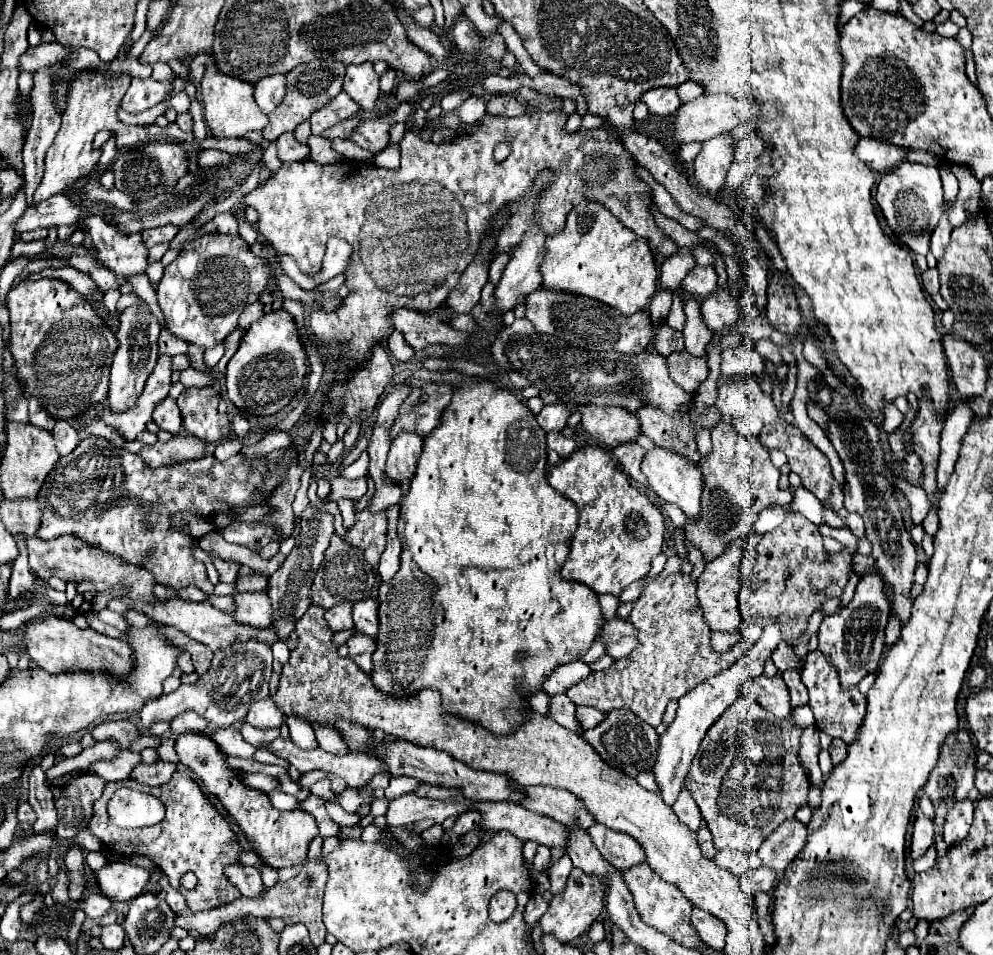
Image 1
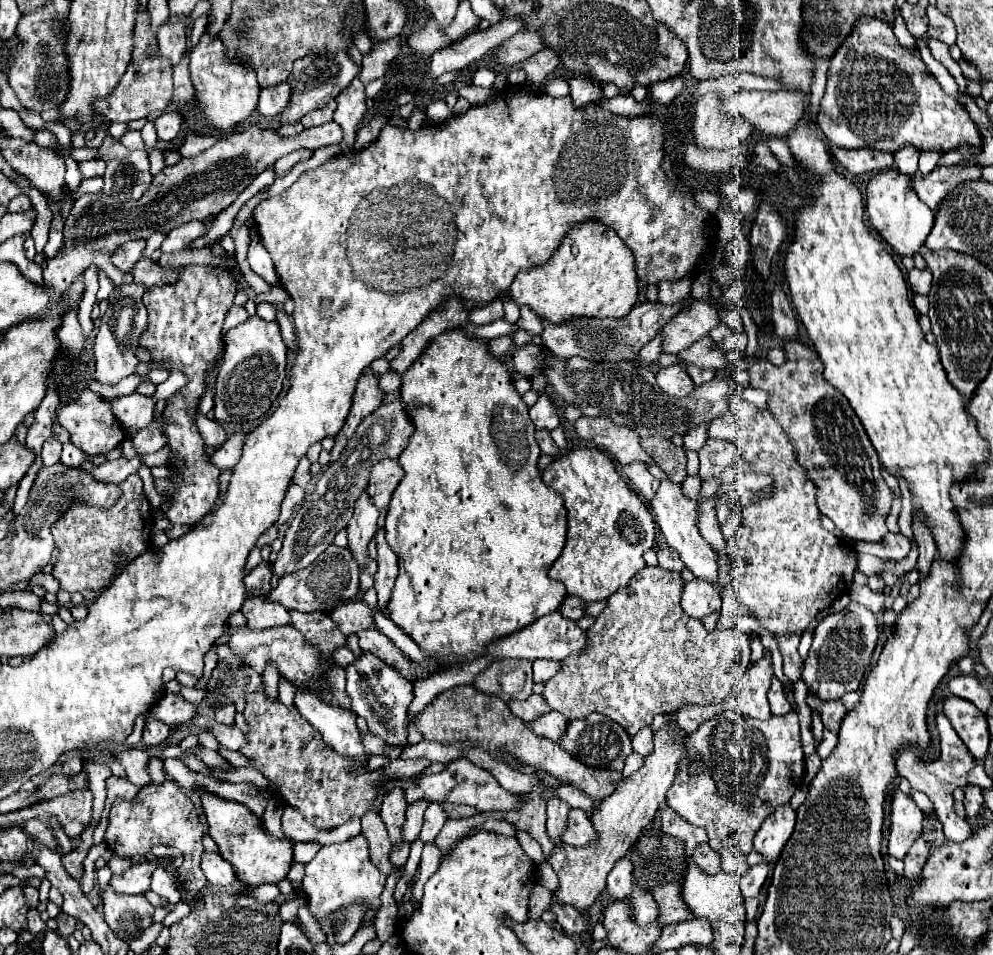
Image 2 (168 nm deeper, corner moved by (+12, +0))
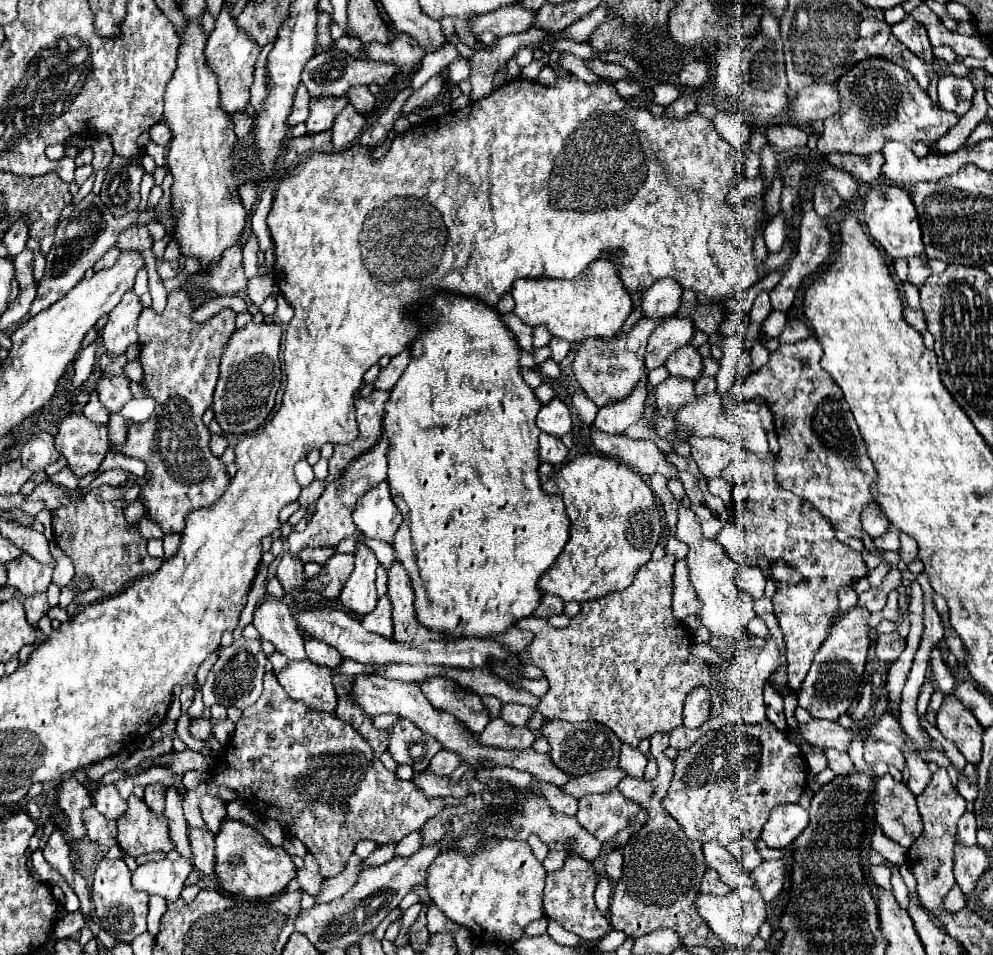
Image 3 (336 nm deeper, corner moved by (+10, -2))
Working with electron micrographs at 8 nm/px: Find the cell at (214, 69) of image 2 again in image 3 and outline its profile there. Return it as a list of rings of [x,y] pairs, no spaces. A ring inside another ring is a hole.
[[[224,4],[216,18],[216,26],[214,26],[212,34],[208,36],[204,56],[206,56],[208,68],[218,76],[220,108],[230,116],[236,112],[246,112],[246,104],[250,100],[250,86],[254,82],[254,62],[256,62],[260,50],[262,48],[256,46],[256,42],[234,24],[234,18],[228,12],[228,4]]]

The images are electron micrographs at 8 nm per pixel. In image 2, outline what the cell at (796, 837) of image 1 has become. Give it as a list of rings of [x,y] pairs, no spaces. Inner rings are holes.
[[[790,804],[776,808],[756,832],[754,850],[760,852],[766,858],[766,862],[774,864],[784,844],[788,842],[790,834],[794,832],[794,824],[796,824],[796,810]]]

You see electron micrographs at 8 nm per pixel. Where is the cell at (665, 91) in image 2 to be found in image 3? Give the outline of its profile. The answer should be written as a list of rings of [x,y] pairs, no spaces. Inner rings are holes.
[[[690,62],[680,70],[680,84],[682,86],[700,88],[706,80],[708,80],[708,66],[704,62]]]

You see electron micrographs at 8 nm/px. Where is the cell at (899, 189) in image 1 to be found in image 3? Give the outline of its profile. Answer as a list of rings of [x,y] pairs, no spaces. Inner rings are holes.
[[[896,184],[872,186],[872,190],[866,194],[864,222],[868,226],[870,236],[886,250],[886,254],[890,258],[910,258],[910,256],[920,256],[924,252],[918,212],[916,212],[916,206],[914,206],[908,190],[904,190]]]

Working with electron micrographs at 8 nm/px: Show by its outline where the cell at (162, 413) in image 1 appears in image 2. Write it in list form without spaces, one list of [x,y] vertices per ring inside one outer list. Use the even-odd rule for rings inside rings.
[[[132,392],[128,396],[114,400],[114,416],[120,418],[122,426],[148,428],[154,420],[154,400]]]

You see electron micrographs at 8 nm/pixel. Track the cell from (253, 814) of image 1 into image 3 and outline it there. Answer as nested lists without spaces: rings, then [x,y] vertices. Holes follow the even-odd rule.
[[[226,816],[216,834],[216,876],[220,880],[220,886],[230,894],[270,898],[274,894],[280,894],[296,876],[296,866],[284,848],[268,844],[268,840],[260,836],[256,828]]]

